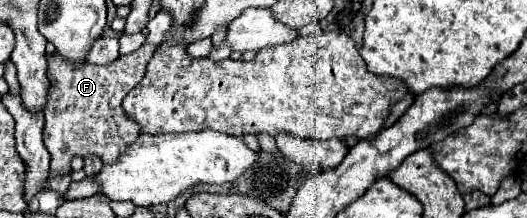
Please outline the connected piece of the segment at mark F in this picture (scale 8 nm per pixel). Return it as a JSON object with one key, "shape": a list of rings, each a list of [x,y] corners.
{"shape":[[[143,43],[133,53],[121,55],[107,65],[67,63],[59,53],[47,53],[47,79],[51,83],[47,93],[45,131],[43,141],[51,153],[51,173],[69,169],[73,155],[99,155],[103,163],[113,163],[125,145],[139,137],[139,123],[135,123],[121,107],[125,93],[129,93],[145,75],[145,67],[155,53],[155,45]]]}

